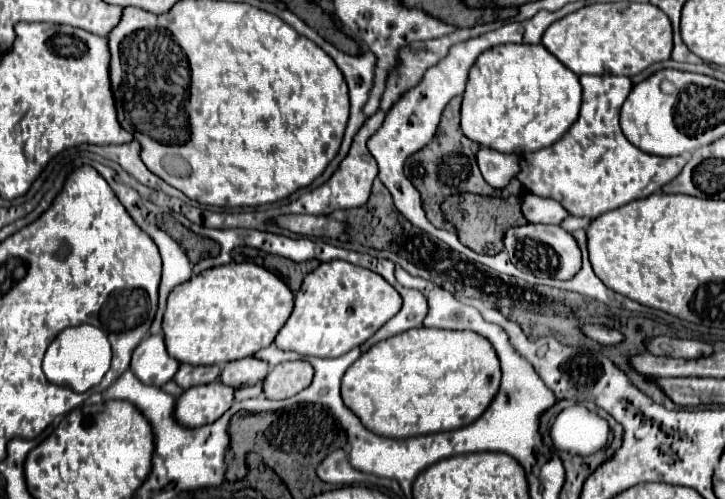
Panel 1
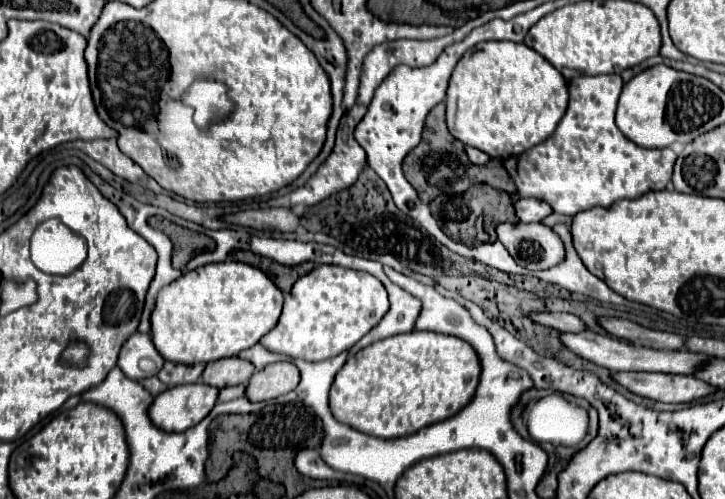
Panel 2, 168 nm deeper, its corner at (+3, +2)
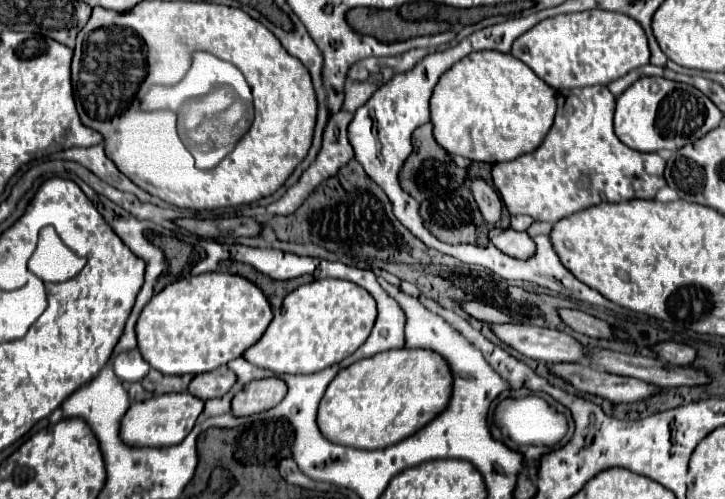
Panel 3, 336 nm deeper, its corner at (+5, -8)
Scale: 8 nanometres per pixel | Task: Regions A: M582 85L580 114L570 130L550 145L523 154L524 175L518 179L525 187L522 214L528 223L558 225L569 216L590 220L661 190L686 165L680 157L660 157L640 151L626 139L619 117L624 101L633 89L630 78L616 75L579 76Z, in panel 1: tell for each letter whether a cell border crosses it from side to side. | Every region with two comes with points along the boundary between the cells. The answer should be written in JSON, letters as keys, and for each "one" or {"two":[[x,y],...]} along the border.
{"A":{"two":[[526,191],[554,198],[571,215]]}}

